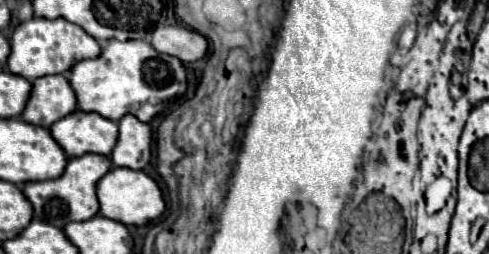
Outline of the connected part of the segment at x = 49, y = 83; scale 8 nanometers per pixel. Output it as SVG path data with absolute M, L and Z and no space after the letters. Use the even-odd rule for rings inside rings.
M61 74L41 76L33 80L33 90L21 118L29 124L49 128L77 108L75 92Z

